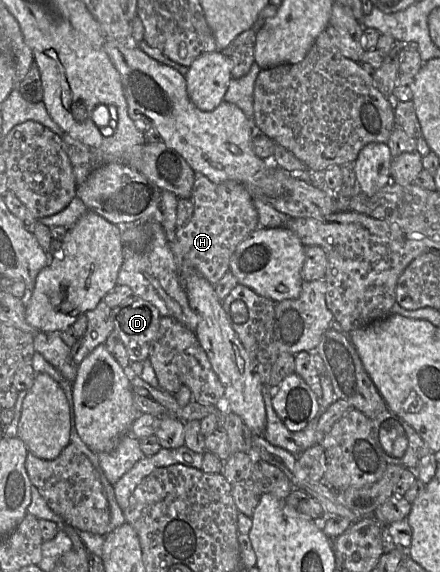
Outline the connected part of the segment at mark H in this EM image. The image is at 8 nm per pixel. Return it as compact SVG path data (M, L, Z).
M195 173L191 200L194 206L192 218L185 226L177 229L171 248L176 257L182 284L185 276L199 274L214 286L230 271L230 259L239 244L259 227L258 212L252 196L243 184L235 181L213 183L201 173Z

